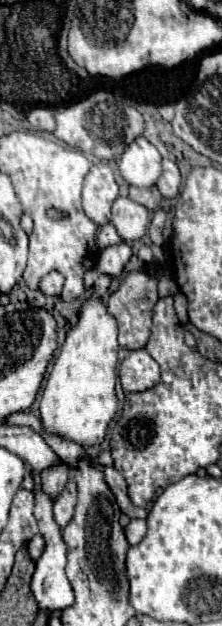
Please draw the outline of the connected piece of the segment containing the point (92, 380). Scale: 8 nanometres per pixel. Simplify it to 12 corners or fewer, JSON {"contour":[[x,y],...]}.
{"contour":[[100,275],[40,399],[48,433],[100,445],[118,401],[118,325]]}

